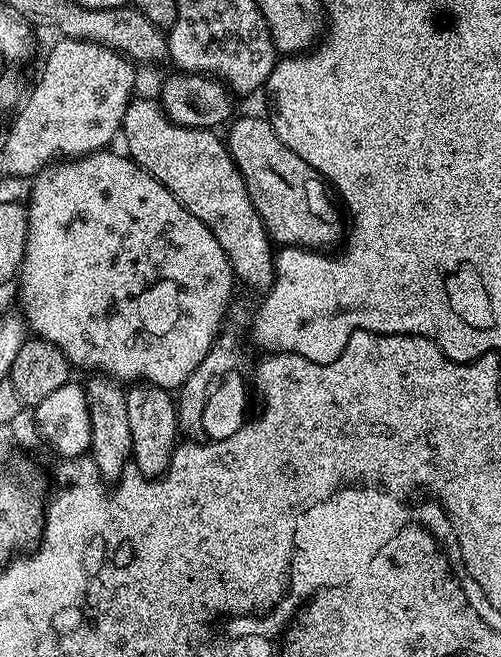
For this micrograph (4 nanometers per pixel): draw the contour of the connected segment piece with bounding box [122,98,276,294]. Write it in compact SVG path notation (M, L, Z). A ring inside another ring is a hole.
M133 99L128 105L122 125L122 140L124 136L124 144L128 147L126 149L128 159L149 172L159 184L166 186L166 190L174 194L174 198L183 208L190 210L194 218L198 218L208 227L210 234L214 234L218 246L226 254L233 277L239 283L241 280L246 287L264 294L272 287L272 279L276 276L274 244L264 228L258 210L254 210L250 202L244 179L228 153L227 143L221 137L219 140L216 135L217 133L210 128L187 128L170 122L168 115L155 99Z

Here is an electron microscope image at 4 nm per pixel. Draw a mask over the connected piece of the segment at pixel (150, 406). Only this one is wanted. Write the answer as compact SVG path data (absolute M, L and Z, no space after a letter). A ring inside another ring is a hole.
M133 383L126 391L126 415L130 422L131 463L135 471L149 478L163 476L178 447L176 402L173 393L167 388L159 388L153 384Z

